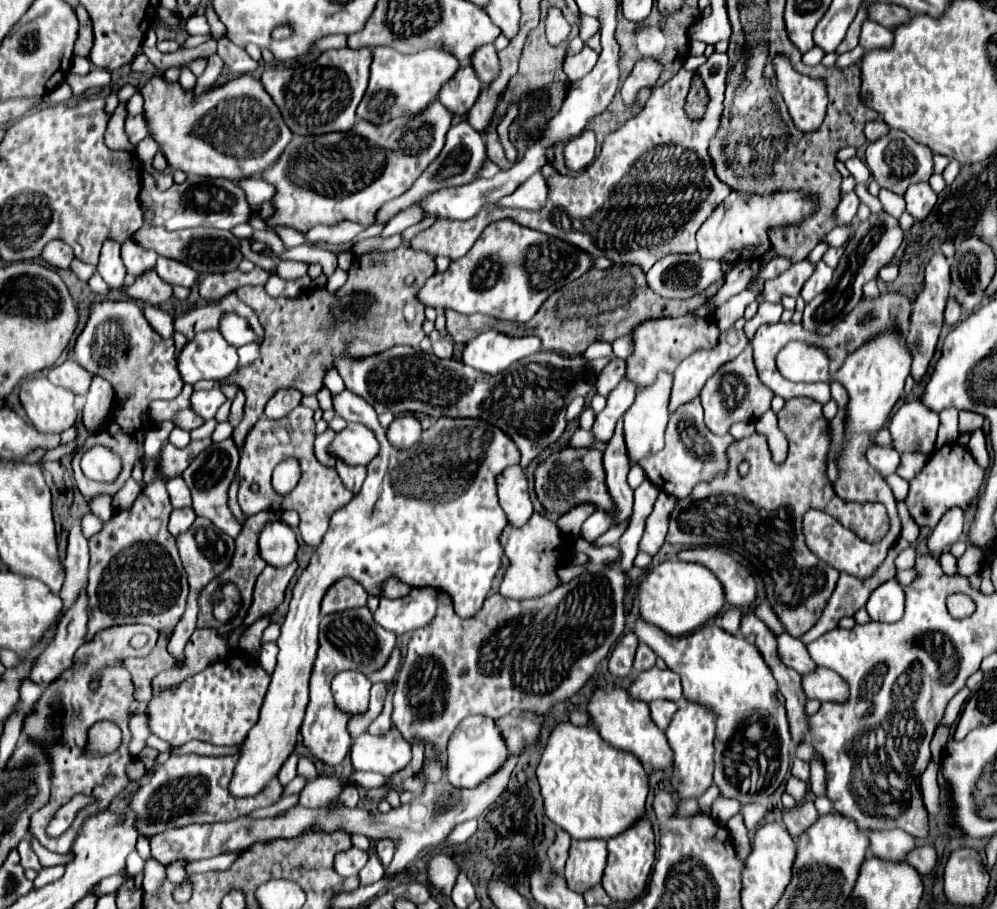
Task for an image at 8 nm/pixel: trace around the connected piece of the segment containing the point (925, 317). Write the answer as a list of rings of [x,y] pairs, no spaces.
[[[935,252],[933,258],[927,264],[925,270],[925,288],[919,292],[919,296],[913,302],[913,314],[911,314],[911,332],[909,332],[909,346],[913,350],[913,366],[911,366],[911,374],[917,380],[921,380],[929,368],[929,362],[935,354],[937,348],[937,340],[939,340],[939,332],[943,326],[943,310],[949,298],[949,262],[941,252]]]

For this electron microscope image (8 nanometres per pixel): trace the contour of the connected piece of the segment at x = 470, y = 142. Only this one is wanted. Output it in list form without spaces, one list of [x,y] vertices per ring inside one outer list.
[[[467,120],[451,126],[445,148],[441,150],[439,158],[435,158],[435,162],[431,162],[431,166],[427,166],[427,170],[417,178],[417,182],[413,184],[411,190],[407,190],[405,194],[382,206],[376,214],[375,224],[387,223],[395,214],[407,208],[409,204],[413,204],[415,198],[421,198],[423,194],[427,194],[431,190],[439,190],[439,186],[459,186],[459,184],[469,184],[469,182],[477,180],[477,174],[485,166],[485,162],[487,162],[485,136],[479,134],[475,128],[471,128],[471,124]]]

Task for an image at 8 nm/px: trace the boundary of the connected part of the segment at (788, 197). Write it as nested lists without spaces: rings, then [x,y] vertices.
[[[731,190],[731,194],[713,210],[713,214],[697,230],[699,254],[701,258],[721,260],[727,252],[753,246],[755,248],[753,258],[763,260],[773,248],[769,240],[769,230],[777,226],[799,226],[817,210],[817,206],[819,206],[817,196],[807,194],[803,190],[781,190],[773,194]]]

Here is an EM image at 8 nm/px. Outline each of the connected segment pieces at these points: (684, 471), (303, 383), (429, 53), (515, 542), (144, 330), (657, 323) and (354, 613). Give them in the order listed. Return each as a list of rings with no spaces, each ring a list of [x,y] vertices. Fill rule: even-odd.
[[[699,398],[683,404],[671,418],[669,418],[669,440],[661,452],[651,458],[639,462],[645,470],[647,480],[651,480],[659,490],[673,494],[677,498],[687,498],[691,490],[701,482],[711,482],[717,474],[727,472],[727,448],[735,442],[733,436],[715,436],[703,424],[703,408]]]
[[[399,246],[397,250],[391,252],[377,252],[377,254],[365,254],[355,258],[351,270],[349,270],[349,280],[347,284],[341,288],[341,292],[329,294],[327,290],[309,290],[297,298],[271,298],[265,292],[265,286],[243,286],[237,290],[237,296],[249,304],[263,328],[265,328],[265,340],[261,342],[261,358],[257,362],[253,362],[247,368],[239,368],[235,374],[231,374],[231,378],[221,380],[221,382],[229,382],[229,384],[237,384],[239,388],[243,388],[247,402],[245,402],[245,416],[239,422],[239,426],[233,432],[233,440],[235,446],[241,448],[245,442],[247,432],[251,430],[251,426],[263,416],[263,408],[267,404],[267,400],[281,388],[297,388],[303,394],[317,394],[319,388],[323,386],[323,370],[325,366],[333,366],[335,356],[347,356],[347,354],[377,354],[379,350],[387,350],[391,346],[397,344],[407,344],[417,348],[421,338],[421,324],[423,324],[423,304],[415,298],[419,286],[423,286],[423,282],[435,274],[435,262],[429,254],[419,254],[415,250],[411,250],[409,246]],[[353,296],[369,296],[369,302],[375,302],[373,306],[357,306],[357,298]]]
[[[373,48],[373,64],[371,64],[371,80],[369,88],[357,108],[357,118],[367,120],[371,124],[383,124],[391,118],[415,116],[423,112],[437,96],[441,86],[455,76],[459,70],[457,58],[439,48],[439,50],[423,50],[419,54],[407,56],[393,48]]]
[[[533,514],[531,520],[523,528],[507,526],[507,530],[503,530],[501,542],[505,548],[505,556],[511,562],[511,566],[505,572],[505,578],[501,582],[501,594],[505,598],[515,598],[515,600],[537,598],[537,596],[547,594],[549,590],[553,590],[559,584],[555,570],[557,570],[557,566],[563,564],[569,548],[565,546],[565,540],[559,536],[559,528],[555,522],[551,522],[539,514]]]
[[[109,298],[97,300],[89,306],[87,324],[75,342],[75,358],[83,368],[87,368],[91,374],[105,376],[113,384],[115,394],[131,394],[131,398],[123,406],[115,408],[109,428],[91,434],[85,440],[83,448],[77,450],[77,454],[73,456],[73,478],[75,478],[79,492],[85,498],[103,494],[103,492],[115,494],[123,488],[123,484],[131,476],[133,464],[143,458],[143,442],[141,442],[141,438],[133,440],[133,442],[131,440],[119,442],[119,436],[125,438],[125,436],[133,436],[139,432],[145,434],[149,430],[149,422],[147,422],[147,414],[145,414],[149,404],[153,400],[173,400],[181,394],[181,388],[183,388],[183,380],[179,376],[177,362],[173,362],[173,352],[175,352],[173,338],[163,340],[143,318],[145,316],[141,314],[141,308],[135,306],[135,300],[109,300]],[[97,444],[109,446],[115,454],[121,456],[121,472],[119,472],[117,480],[113,480],[111,484],[89,480],[89,478],[85,478],[85,474],[79,468],[83,450],[97,446]]]
[[[681,316],[681,318],[655,318],[645,320],[633,330],[633,352],[625,358],[627,378],[635,382],[637,388],[645,388],[657,380],[659,372],[673,374],[675,368],[695,350],[715,348],[719,342],[719,328],[713,318],[701,316]]]
[[[365,606],[327,614],[321,618],[319,652],[317,652],[317,660],[310,676],[309,703],[303,720],[303,728],[301,728],[303,744],[321,762],[331,764],[331,766],[341,764],[353,744],[345,728],[349,714],[337,708],[337,704],[333,702],[333,696],[329,696],[331,678],[341,670],[357,670],[357,672],[363,672],[365,676],[381,670],[387,664],[395,644],[397,644],[397,636],[385,630],[383,626],[379,626],[373,620],[373,614],[369,612],[369,608]]]

